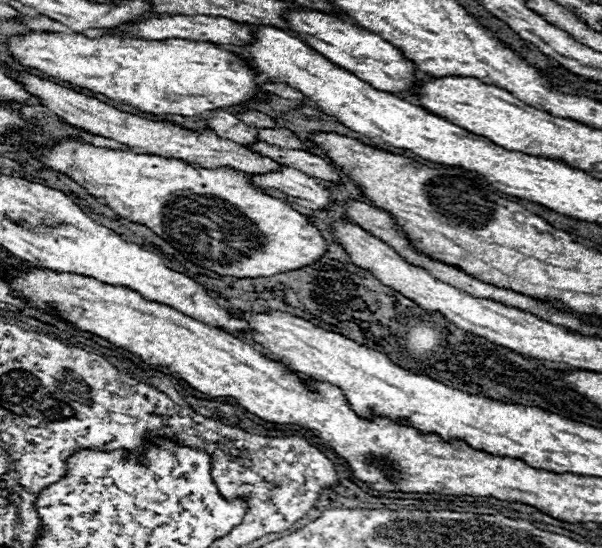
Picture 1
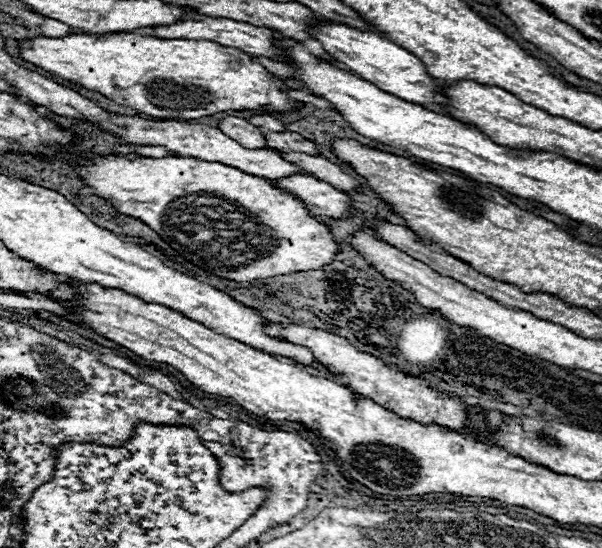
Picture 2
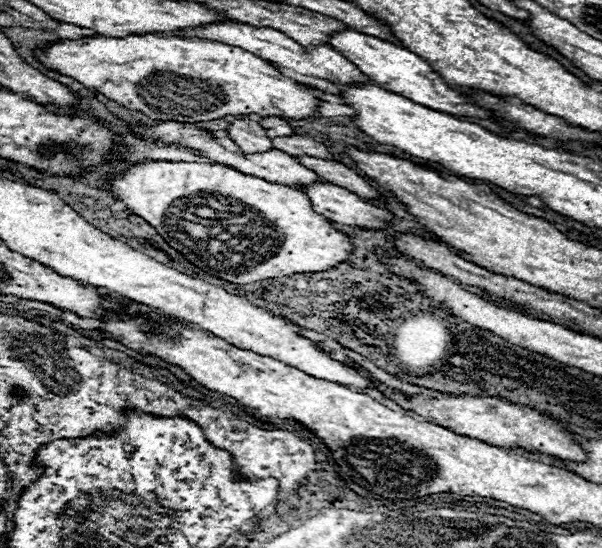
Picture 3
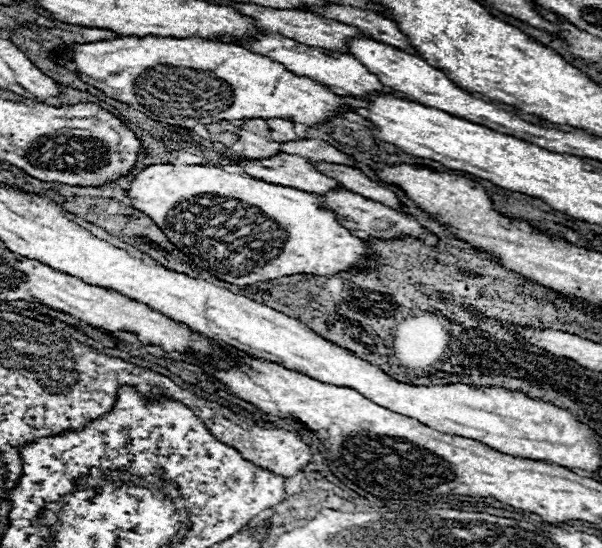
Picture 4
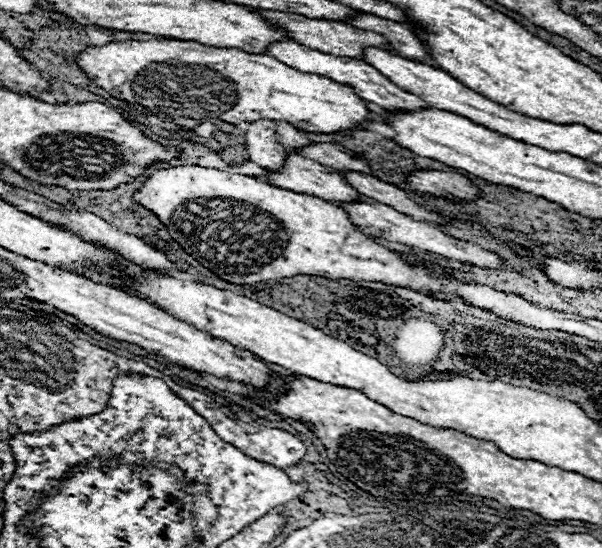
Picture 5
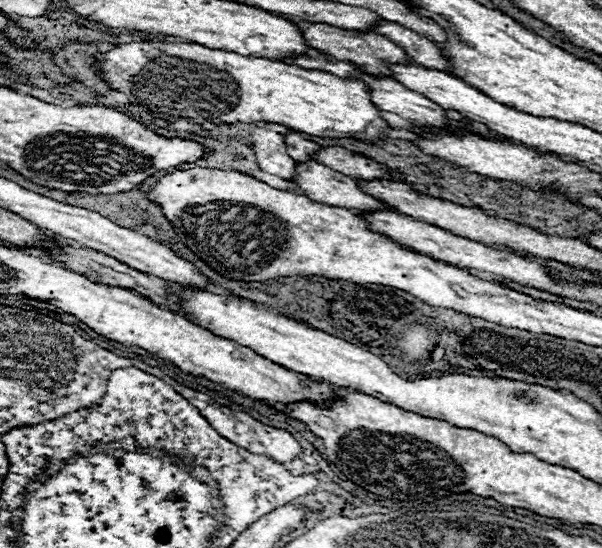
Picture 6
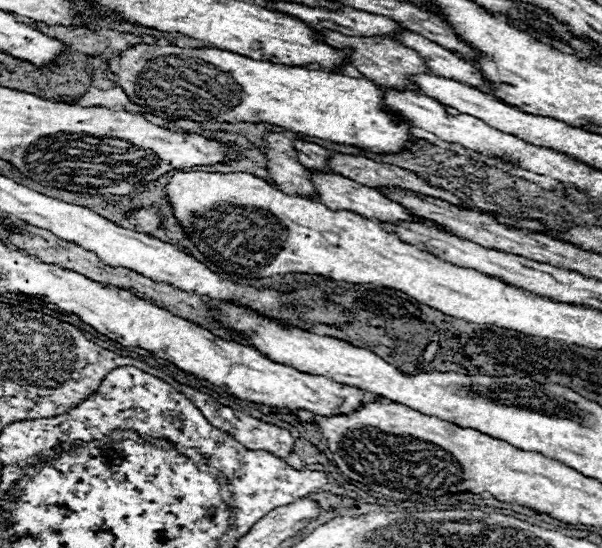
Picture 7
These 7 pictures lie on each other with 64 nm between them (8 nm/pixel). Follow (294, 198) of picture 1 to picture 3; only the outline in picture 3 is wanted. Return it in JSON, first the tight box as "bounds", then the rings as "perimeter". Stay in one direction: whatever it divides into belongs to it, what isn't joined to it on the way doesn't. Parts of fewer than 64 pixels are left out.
{"bounds":[294,182,392,228],"perimeter":[[[314,182],[310,186],[294,186],[306,190],[310,196],[310,204],[314,210],[328,220],[346,224],[346,226],[362,226],[362,228],[390,228],[392,214],[384,208],[372,206],[360,196],[334,186],[330,182]]]}

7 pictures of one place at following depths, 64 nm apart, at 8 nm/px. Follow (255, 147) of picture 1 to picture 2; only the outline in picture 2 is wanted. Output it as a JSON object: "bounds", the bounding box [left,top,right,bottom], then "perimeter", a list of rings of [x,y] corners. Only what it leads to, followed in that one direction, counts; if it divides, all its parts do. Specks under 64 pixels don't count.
{"bounds":[278,152,360,192],"perimeter":[[[278,152],[278,154],[284,160],[290,160],[292,164],[298,164],[298,168],[302,168],[302,172],[318,176],[320,180],[326,180],[328,184],[334,184],[334,188],[342,188],[344,192],[356,190],[360,186],[356,178],[348,176],[336,164],[328,162],[322,156],[310,156],[310,154],[304,154],[304,152]]]}

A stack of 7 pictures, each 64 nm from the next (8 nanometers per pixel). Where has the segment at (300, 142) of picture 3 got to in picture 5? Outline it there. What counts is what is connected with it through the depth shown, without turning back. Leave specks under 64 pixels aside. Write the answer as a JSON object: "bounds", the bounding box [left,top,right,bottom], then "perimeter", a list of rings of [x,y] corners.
{"bounds":[294,142,370,172],"perimeter":[[[312,142],[308,148],[296,148],[294,150],[296,154],[304,156],[304,158],[310,158],[322,166],[332,166],[334,170],[354,170],[354,172],[370,172],[370,166],[348,154],[346,148],[338,146],[338,144],[322,144],[322,142]]]}

